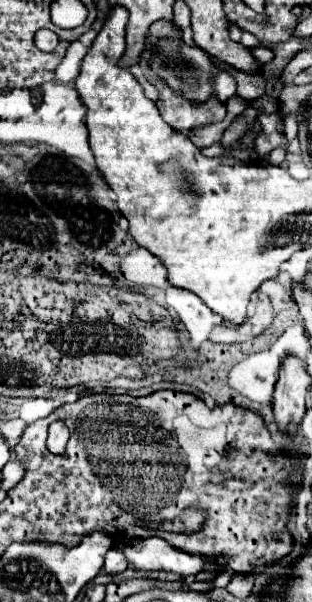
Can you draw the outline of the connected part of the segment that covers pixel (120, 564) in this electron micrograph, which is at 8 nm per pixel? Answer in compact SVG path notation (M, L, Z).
M111 549L105 557L105 573L107 575L117 575L117 573L123 573L127 569L127 561L125 557L121 557L121 553L117 553L115 549Z

